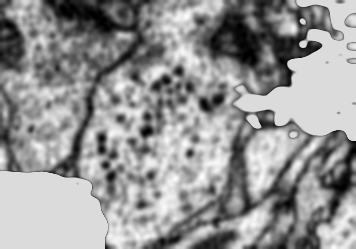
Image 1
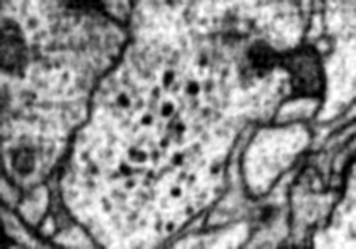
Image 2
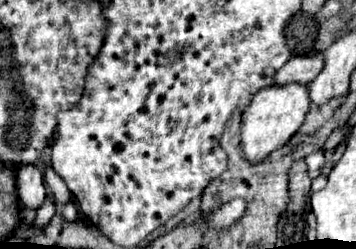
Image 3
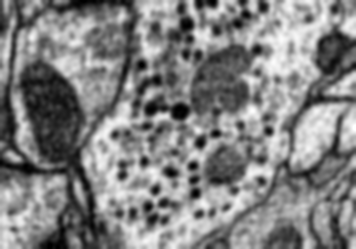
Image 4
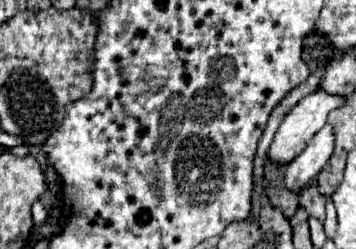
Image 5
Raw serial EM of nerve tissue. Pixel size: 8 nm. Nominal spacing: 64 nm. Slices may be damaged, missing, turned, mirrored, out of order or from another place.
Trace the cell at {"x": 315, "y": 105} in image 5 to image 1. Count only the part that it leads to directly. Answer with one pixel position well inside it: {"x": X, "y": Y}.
{"x": 269, "y": 152}

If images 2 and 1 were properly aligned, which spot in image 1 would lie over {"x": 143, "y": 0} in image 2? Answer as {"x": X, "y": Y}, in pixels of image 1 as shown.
{"x": 144, "y": 0}

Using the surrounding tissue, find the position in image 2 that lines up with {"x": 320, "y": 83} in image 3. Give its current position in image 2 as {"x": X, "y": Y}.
{"x": 326, "y": 115}

